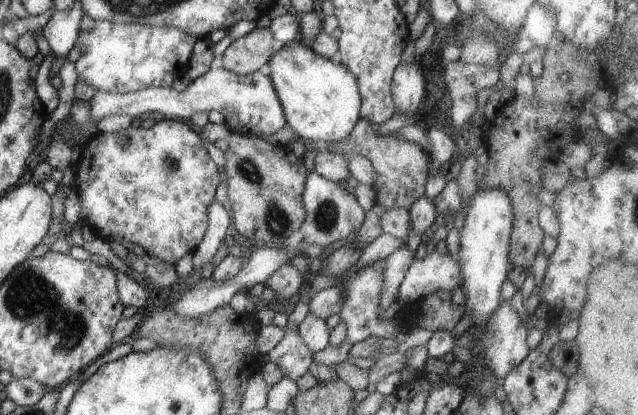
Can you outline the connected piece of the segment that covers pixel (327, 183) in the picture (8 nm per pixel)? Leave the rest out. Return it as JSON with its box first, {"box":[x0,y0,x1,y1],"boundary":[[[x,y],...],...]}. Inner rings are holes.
{"box":[299,170,365,247],"boundary":[[[314,170],[307,174],[302,193],[307,215],[299,230],[306,244],[320,244],[327,247],[335,240],[350,241],[353,239],[352,232],[359,230],[365,219],[365,211],[356,201],[356,197],[342,188],[343,184],[328,180]]]}

